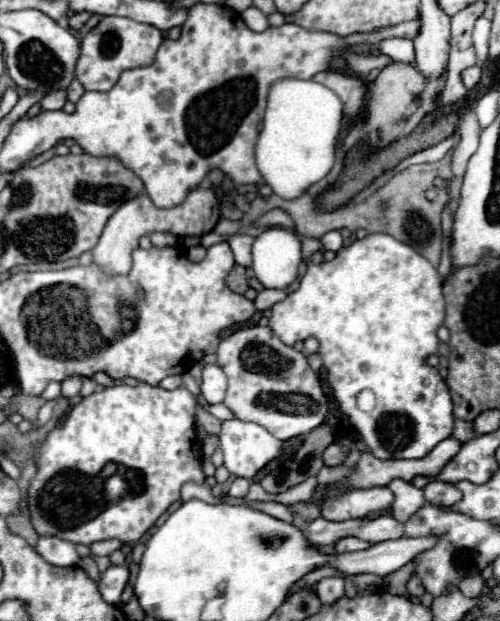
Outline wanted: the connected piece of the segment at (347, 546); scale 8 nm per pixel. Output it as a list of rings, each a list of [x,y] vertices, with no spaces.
[[[344,537],[344,539],[340,539],[340,541],[334,545],[336,553],[358,551],[358,549],[368,549],[368,547],[370,547],[370,543],[366,543],[366,541],[360,541],[360,539],[356,539],[356,537]]]

